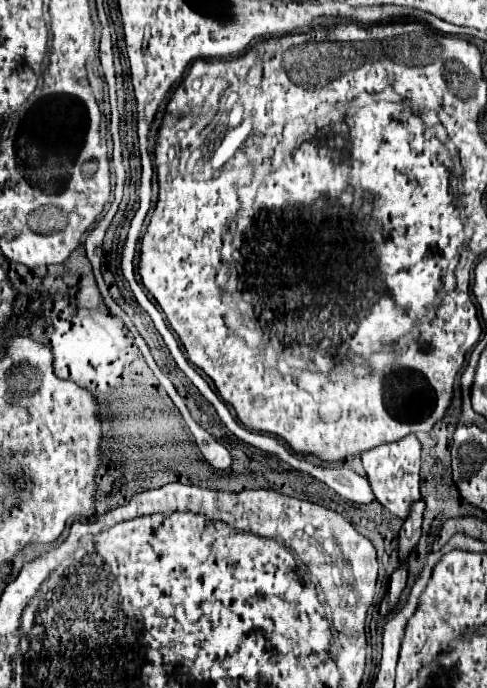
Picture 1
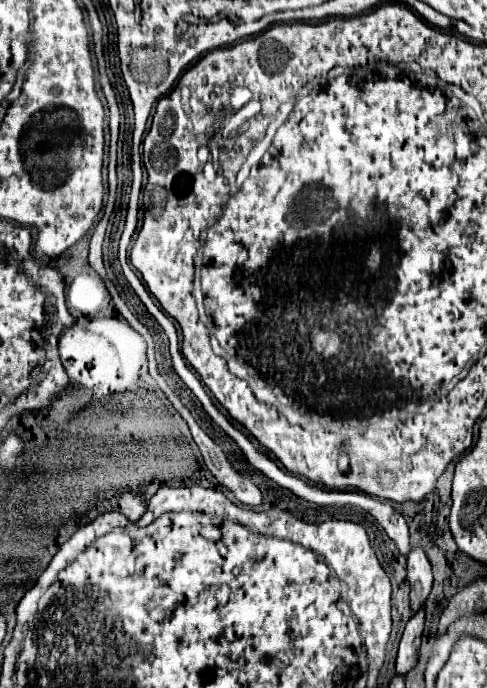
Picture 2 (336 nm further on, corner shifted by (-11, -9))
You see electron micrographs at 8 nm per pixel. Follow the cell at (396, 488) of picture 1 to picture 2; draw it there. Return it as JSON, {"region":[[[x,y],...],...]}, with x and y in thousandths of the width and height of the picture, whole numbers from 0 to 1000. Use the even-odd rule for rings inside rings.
{"region":[[[850,797],[838,808],[838,843],[842,843],[842,884],[846,892],[871,884],[871,875],[887,858],[887,828],[867,797]]]}

